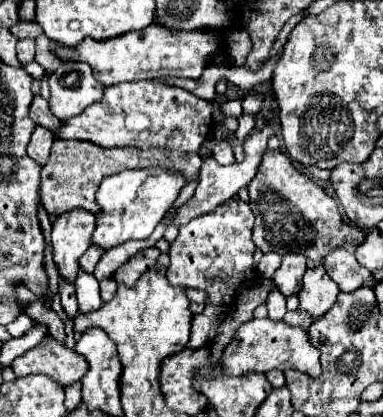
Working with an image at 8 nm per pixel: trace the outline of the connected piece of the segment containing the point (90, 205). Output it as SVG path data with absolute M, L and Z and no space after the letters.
M55 140L51 146L49 162L41 170L41 186L39 198L49 216L61 216L73 208L83 208L87 212L97 212L95 192L105 176L115 172L123 172L129 168L149 168L149 166L167 166L179 168L189 180L193 180L201 170L201 158L197 152L189 152L189 156L181 156L181 152L161 152L161 148L139 150L139 148L101 148L93 142L85 140Z

